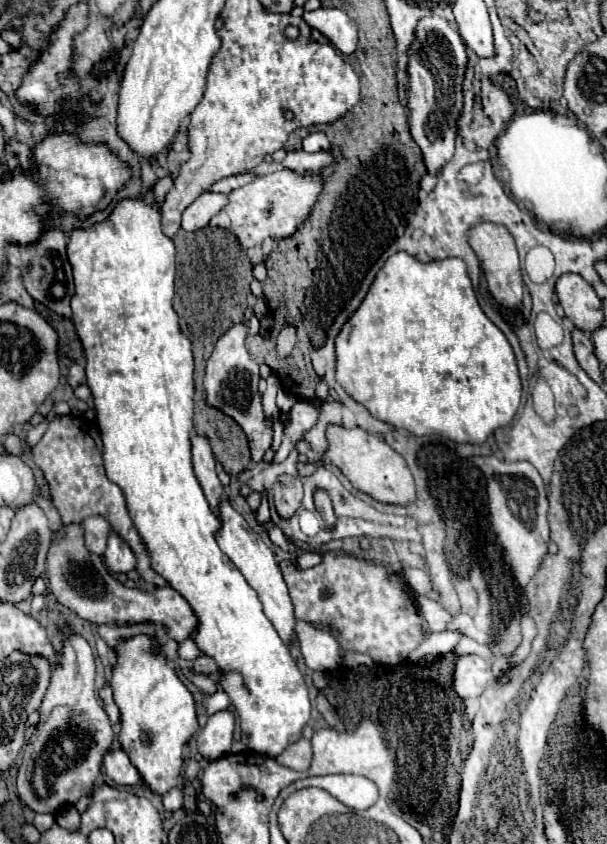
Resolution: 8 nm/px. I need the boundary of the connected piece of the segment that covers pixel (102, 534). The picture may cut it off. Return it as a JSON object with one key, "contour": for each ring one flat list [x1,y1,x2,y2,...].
{"contour":[[90,516,80,526,84,528,84,544,88,544,88,550,102,556,106,550,106,538,110,534,108,522,102,516]]}

